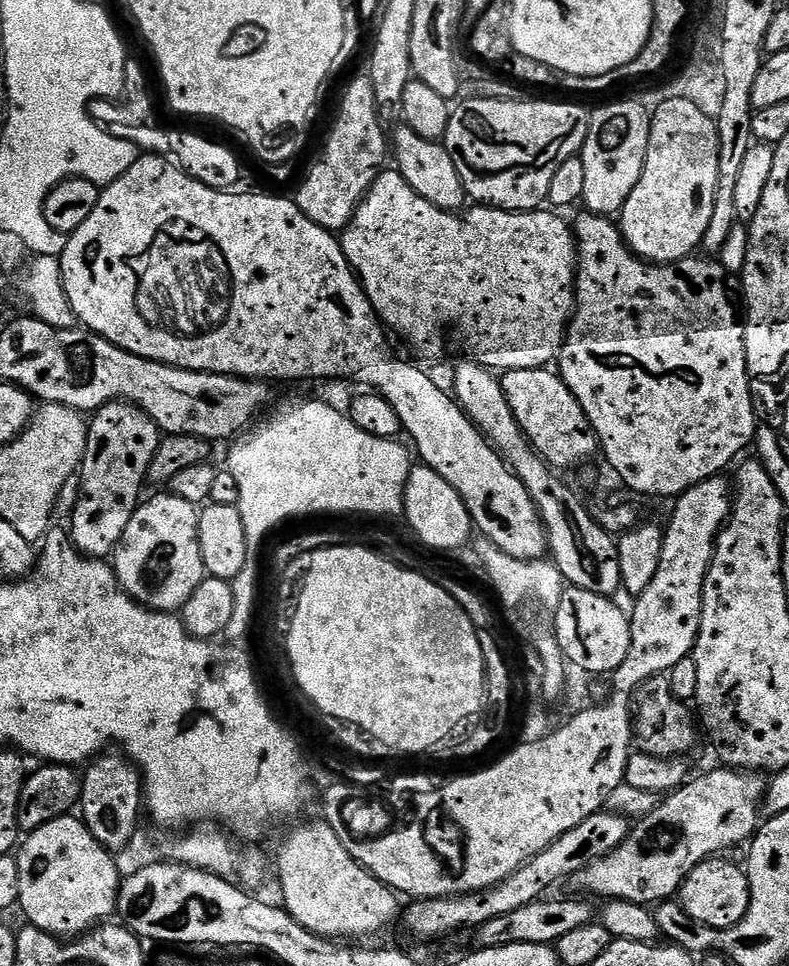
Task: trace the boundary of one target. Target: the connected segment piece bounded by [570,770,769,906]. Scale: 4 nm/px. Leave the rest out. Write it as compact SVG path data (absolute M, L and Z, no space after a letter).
M720 771L724 772L708 772L697 780L689 779L676 791L667 793L651 813L635 823L627 840L620 843L610 854L586 865L581 872L571 877L570 884L576 888L585 888L588 892L597 892L600 896L608 896L607 898L656 906L675 897L684 883L684 878L699 864L723 853L720 852L723 848L732 848L735 844L743 845L751 841L762 823L762 805L765 803L769 781L759 772Z

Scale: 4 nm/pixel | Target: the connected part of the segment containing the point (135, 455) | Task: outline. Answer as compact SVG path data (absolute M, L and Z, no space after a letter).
M113 402L99 408L88 424L88 445L80 480L80 497L72 512L70 539L81 553L108 558L115 553L130 518L141 503L140 487L148 480L150 462L162 439L156 423L141 408L127 402Z

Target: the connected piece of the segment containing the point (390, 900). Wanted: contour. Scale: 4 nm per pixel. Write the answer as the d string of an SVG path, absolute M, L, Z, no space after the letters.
M316 818L309 824L300 824L280 844L280 853L276 856L276 872L280 875L280 892L284 895L284 907L306 930L325 938L344 938L340 936L362 936L366 932L376 932L383 924L396 916L397 893L374 874L370 874L338 842L338 834L323 818Z

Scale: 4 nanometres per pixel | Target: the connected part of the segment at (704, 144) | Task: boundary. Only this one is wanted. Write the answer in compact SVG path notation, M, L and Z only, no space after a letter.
M690 101L666 102L657 112L651 113L652 129L648 139L648 157L644 173L634 186L630 198L618 213L618 227L624 233L628 247L640 257L654 264L674 264L689 259L695 248L704 243L706 226L714 215L714 200L718 194L718 130L715 119L702 114Z

